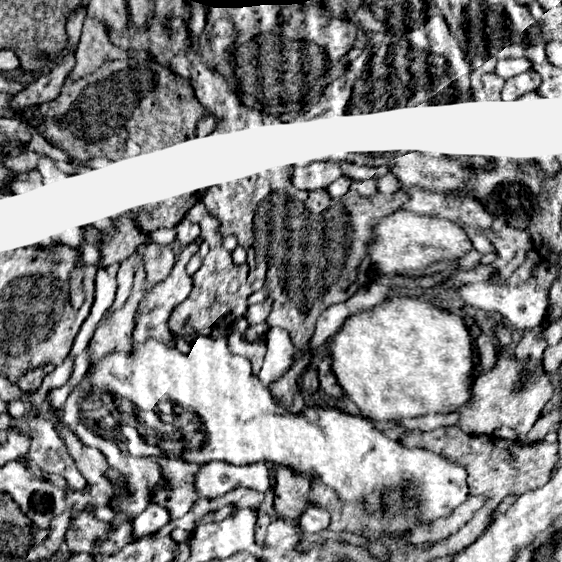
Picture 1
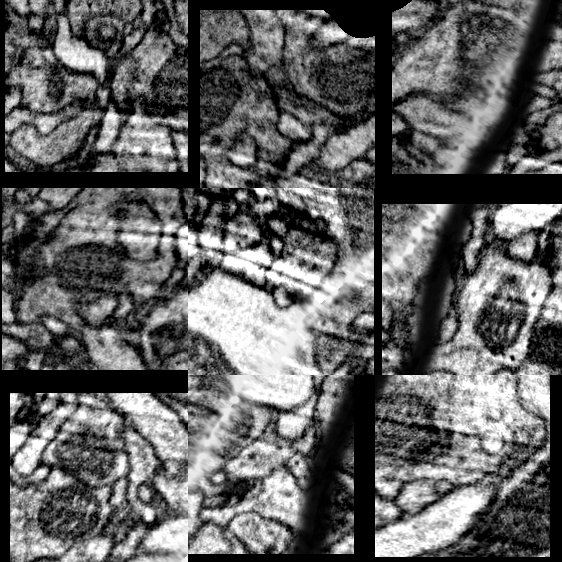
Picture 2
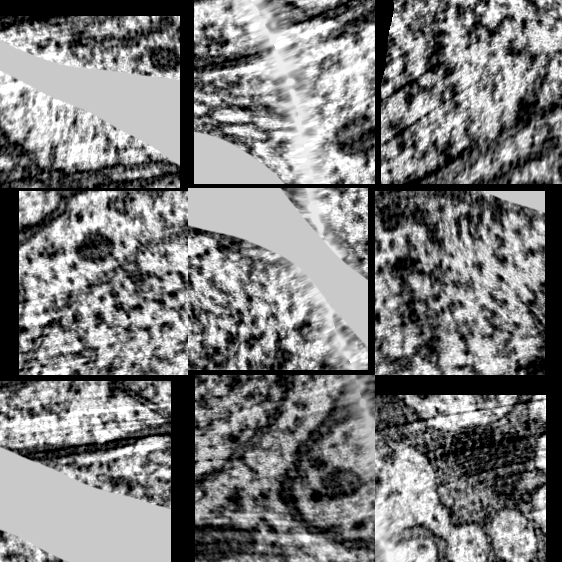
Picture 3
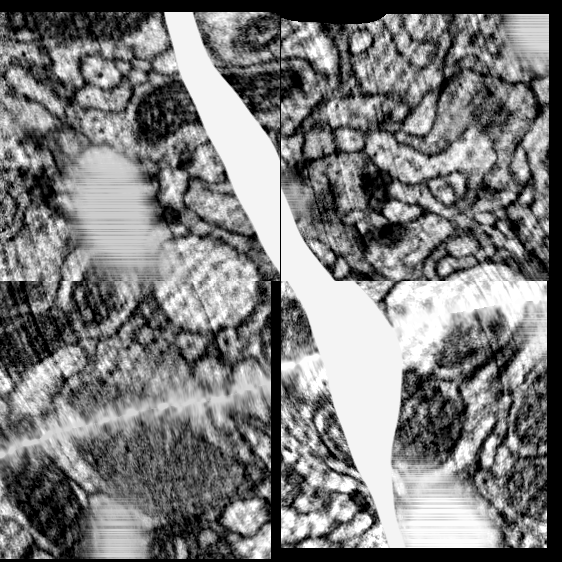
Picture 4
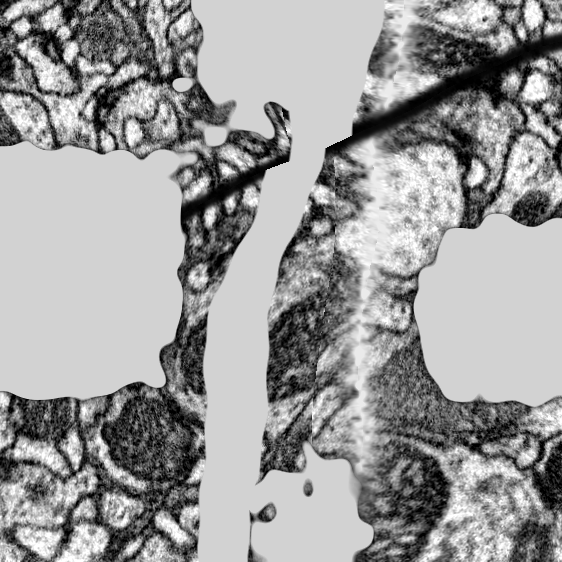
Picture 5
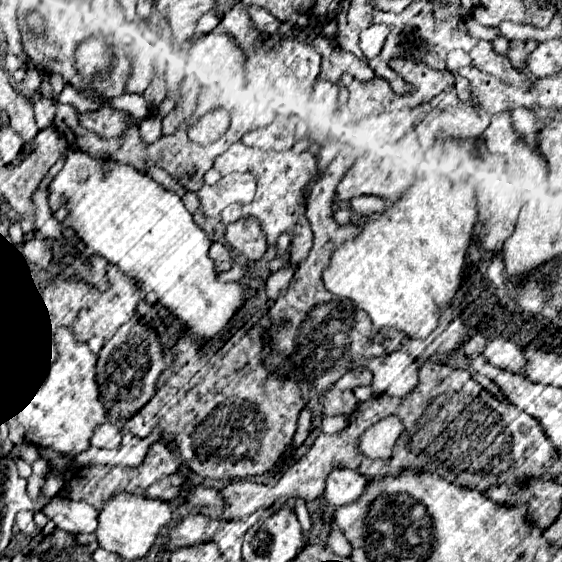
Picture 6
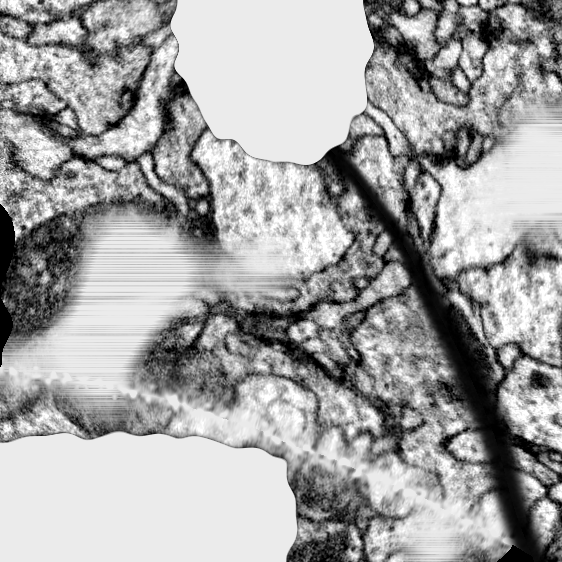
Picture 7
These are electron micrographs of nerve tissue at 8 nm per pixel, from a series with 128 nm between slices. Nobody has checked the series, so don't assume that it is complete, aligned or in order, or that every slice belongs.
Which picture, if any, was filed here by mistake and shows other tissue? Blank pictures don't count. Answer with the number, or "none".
3

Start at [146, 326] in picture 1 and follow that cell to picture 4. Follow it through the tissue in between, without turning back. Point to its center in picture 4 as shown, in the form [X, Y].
[449, 265]

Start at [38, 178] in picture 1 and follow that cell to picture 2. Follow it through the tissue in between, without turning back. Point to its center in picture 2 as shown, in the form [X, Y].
[39, 207]

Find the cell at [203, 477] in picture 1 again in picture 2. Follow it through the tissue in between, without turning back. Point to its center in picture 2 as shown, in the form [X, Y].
[290, 425]

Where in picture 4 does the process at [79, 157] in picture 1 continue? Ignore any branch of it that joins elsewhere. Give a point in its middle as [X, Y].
[502, 111]

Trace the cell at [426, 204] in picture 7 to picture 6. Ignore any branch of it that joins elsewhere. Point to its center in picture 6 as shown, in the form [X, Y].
[239, 187]

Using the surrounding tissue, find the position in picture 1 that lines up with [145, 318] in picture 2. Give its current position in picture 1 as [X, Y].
[64, 369]

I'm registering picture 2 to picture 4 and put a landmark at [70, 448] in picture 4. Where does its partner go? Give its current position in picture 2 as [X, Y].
[497, 448]

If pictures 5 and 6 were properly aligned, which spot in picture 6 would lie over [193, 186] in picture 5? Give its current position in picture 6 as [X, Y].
[267, 156]

